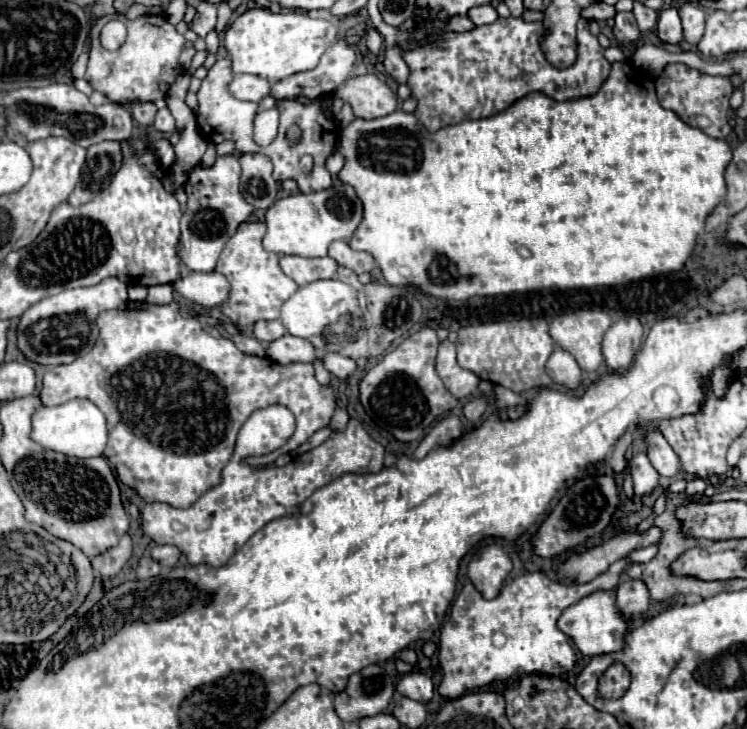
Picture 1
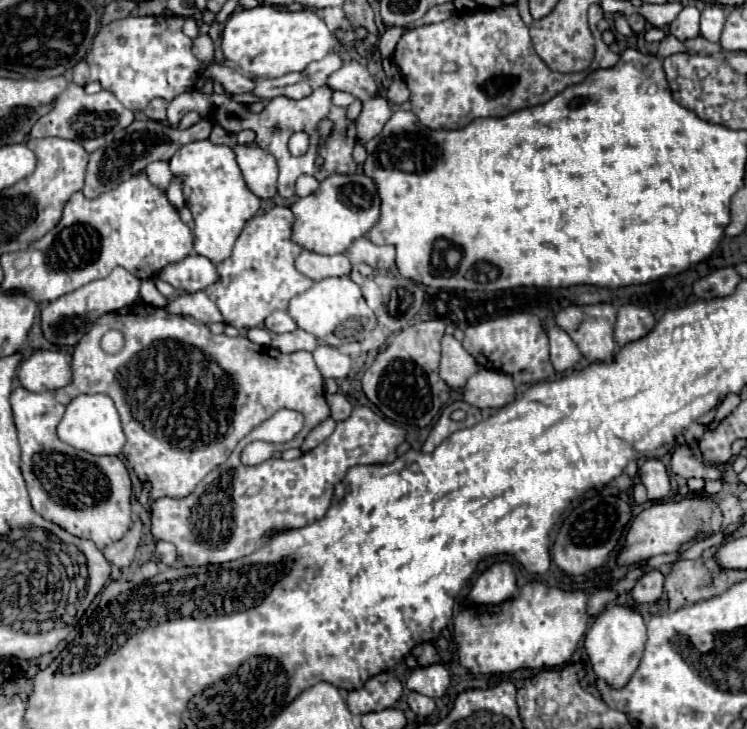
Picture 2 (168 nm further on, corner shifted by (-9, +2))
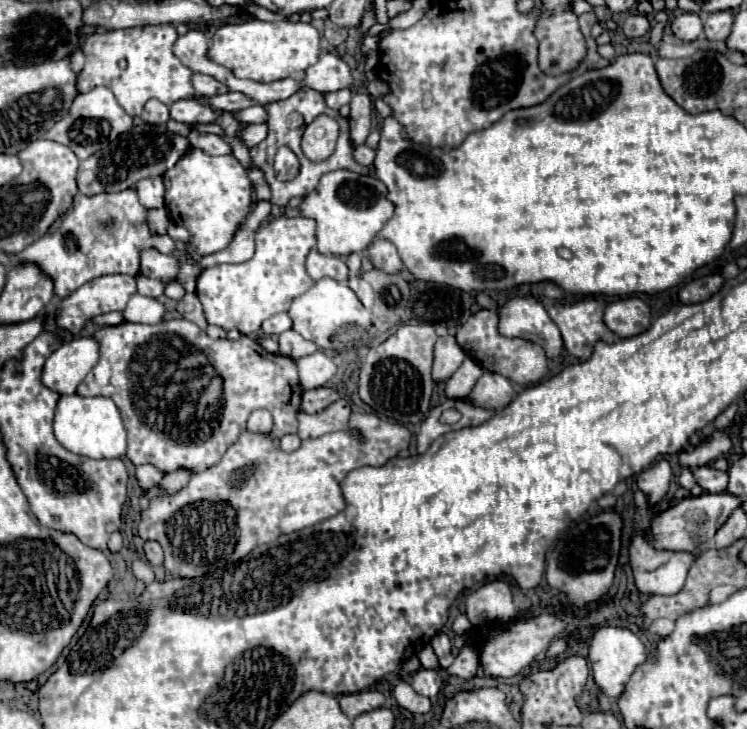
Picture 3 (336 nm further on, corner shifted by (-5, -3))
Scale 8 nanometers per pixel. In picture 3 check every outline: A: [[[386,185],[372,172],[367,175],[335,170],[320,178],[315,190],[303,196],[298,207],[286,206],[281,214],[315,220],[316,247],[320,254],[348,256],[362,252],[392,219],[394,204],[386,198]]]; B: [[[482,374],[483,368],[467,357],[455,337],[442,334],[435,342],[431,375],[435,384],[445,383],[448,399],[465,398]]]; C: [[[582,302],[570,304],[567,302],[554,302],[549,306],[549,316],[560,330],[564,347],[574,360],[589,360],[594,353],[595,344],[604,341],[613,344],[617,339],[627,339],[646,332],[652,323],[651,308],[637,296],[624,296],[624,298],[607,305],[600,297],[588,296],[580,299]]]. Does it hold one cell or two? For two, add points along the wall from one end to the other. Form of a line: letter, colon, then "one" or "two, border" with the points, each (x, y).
A: one
B: two, border (466, 356), (455, 370), (446, 383)
C: two, border (607, 305), (603, 310), (603, 323), (617, 338)

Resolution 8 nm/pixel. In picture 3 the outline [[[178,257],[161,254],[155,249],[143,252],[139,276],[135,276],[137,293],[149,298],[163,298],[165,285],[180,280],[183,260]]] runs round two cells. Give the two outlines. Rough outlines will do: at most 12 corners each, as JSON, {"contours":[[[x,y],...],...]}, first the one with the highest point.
{"contours":[[[143,252],[139,274],[168,285],[180,280],[178,255]],[[142,274],[135,276],[137,293],[149,298],[164,297],[164,282]]]}

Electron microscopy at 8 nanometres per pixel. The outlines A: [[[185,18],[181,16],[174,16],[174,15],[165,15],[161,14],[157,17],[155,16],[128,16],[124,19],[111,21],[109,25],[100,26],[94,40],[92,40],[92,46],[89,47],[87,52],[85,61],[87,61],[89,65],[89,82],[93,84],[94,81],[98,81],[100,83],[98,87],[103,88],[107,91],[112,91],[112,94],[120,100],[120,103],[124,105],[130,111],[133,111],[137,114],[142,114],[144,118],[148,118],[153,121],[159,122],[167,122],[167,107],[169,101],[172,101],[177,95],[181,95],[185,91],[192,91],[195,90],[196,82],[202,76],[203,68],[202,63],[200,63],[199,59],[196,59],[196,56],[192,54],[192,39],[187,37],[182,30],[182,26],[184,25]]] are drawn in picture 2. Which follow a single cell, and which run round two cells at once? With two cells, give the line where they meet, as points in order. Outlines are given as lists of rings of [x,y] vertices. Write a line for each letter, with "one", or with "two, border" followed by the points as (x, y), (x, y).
A: two, border (168, 101), (165, 98), (155, 97), (143, 109), (142, 113)

